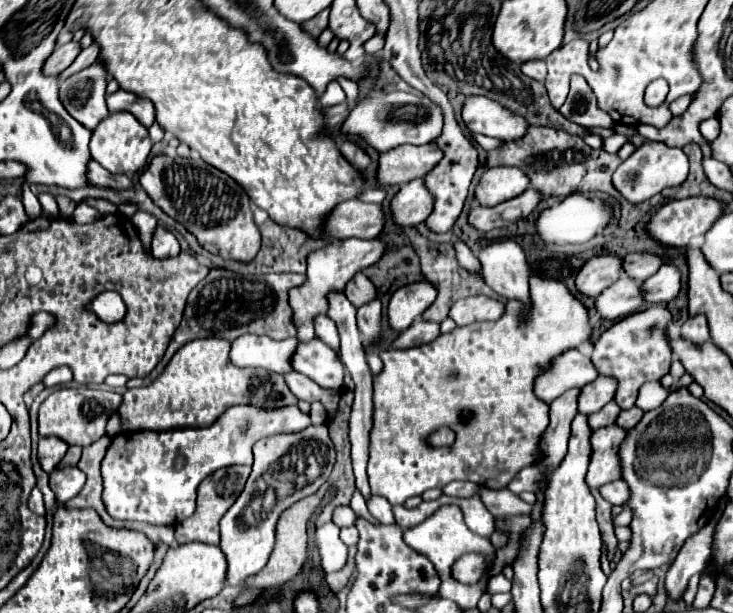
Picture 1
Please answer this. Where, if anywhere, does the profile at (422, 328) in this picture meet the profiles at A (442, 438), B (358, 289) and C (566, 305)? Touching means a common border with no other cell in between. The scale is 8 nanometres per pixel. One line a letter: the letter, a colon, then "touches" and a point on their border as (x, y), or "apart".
A: apart
B: apart
C: touches (417, 345)

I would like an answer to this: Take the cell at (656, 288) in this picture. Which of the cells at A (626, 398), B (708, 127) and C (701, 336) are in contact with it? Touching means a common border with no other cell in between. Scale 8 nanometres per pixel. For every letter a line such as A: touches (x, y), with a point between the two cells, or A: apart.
A: touches (656, 303)
B: apart
C: apart

